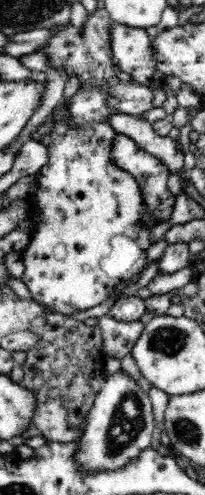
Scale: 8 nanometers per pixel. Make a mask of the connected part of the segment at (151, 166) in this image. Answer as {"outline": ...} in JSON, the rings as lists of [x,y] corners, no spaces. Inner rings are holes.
{"outline":[[[117,133],[114,136],[114,144],[112,144],[112,152],[110,154],[112,162],[118,168],[124,170],[124,172],[131,174],[140,185],[145,204],[145,213],[141,218],[141,224],[156,226],[157,224],[162,224],[162,222],[168,222],[170,220],[170,214],[172,214],[172,208],[176,204],[176,197],[170,193],[166,185],[168,176],[170,176],[168,167],[158,157],[141,149],[134,140],[125,134]]]}

